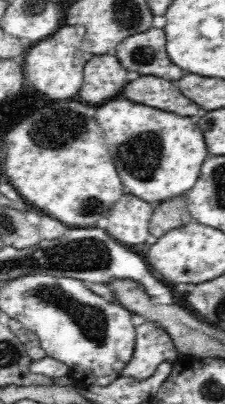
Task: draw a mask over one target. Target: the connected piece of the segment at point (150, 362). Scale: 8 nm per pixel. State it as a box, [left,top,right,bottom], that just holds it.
[121,321,181,383]

